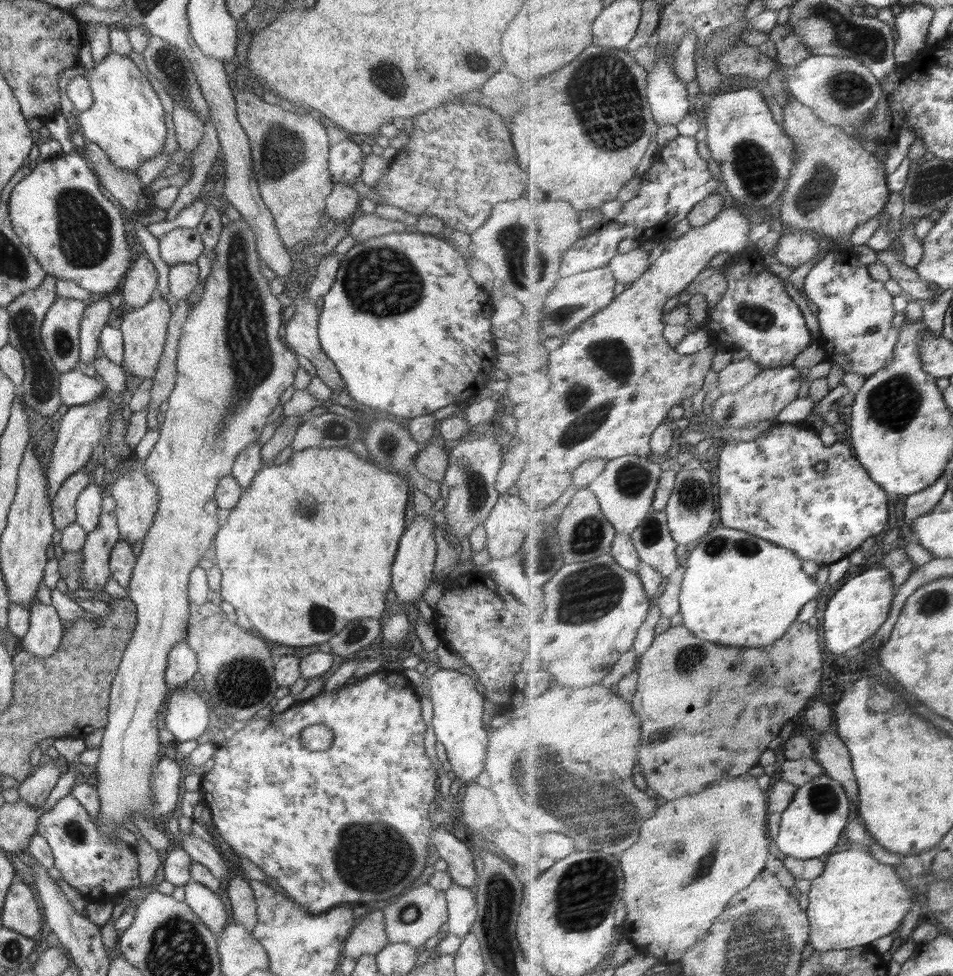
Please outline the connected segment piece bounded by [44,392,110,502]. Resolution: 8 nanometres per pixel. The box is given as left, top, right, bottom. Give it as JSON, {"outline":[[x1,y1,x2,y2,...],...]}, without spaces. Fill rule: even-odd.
{"outline":[[107,392,104,396,100,396,98,400,94,400,94,402,69,407,64,415,59,416,60,429,58,430,58,438,56,438,52,454,50,454,50,464,46,466,44,472,44,475,46,475,47,498,50,502,55,500,62,482,68,476,81,471,89,462,94,448,100,441,105,440,104,434,106,434,110,422,109,404,110,398,108,398]]}

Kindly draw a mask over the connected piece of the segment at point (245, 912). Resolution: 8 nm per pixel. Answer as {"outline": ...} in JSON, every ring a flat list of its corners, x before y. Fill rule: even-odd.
{"outline":[[235,876,230,878,226,885,234,921,252,933,257,924,257,905,249,881]]}

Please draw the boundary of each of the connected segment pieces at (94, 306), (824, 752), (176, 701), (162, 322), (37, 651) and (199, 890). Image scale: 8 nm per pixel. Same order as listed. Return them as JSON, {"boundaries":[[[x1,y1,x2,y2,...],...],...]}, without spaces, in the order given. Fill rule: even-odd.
{"boundaries":[[[108,296,85,307,79,336,80,362,82,364,88,366,88,364,92,364,94,358,100,355,100,333,108,323,112,312,112,304,110,304]],[[830,730,821,735,816,758,826,770,826,774,839,780,852,800,861,804,860,783,855,772,855,762,851,749,837,731]],[[186,684,168,690,166,706,166,728,174,734,175,741,188,742,197,740,207,732,209,707,207,703,192,688]],[[156,294,142,308,125,309,120,330,124,342,123,368,141,379,154,378,160,356,164,352,167,324,172,316,172,308,163,297]],[[35,602,29,609,29,629,22,637,21,647,28,654,44,660,58,650,62,642,64,627,52,605]],[[192,880,184,885,184,892,184,903,218,940,227,928,229,918,219,893,212,892,210,888]]]}

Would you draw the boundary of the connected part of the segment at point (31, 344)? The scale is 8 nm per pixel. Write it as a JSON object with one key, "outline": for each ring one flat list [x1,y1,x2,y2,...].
{"outline":[[47,275,36,290,24,292,16,300,12,300,6,308,10,317,9,343,20,352,25,368,23,383,15,387,16,393,22,398,22,402,26,404,27,409,32,408,34,412,38,412,38,414,46,416,46,418,53,417,62,404,60,393,58,393,58,384,60,384,62,373,56,371,56,367,52,364,52,359,48,356,40,338,44,317,50,305,57,298,57,293,55,292,56,282,57,278,54,275]]}

